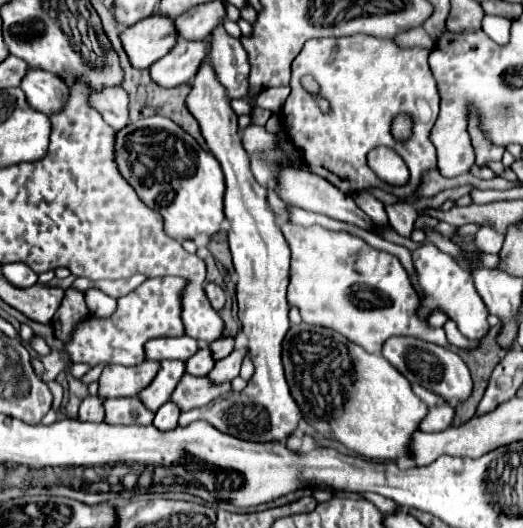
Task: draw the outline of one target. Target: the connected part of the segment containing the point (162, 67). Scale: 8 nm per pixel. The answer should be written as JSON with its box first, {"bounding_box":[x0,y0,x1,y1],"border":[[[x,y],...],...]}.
{"bounding_box":[149,41,207,87],"border":[[[177,41],[177,45],[149,67],[153,81],[161,87],[177,87],[189,83],[207,55],[207,45],[201,41]]]}

